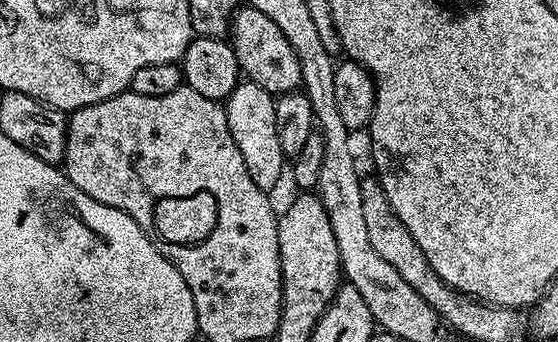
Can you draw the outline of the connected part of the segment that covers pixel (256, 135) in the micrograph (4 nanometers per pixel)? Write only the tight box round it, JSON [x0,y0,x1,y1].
[223,82,287,194]

